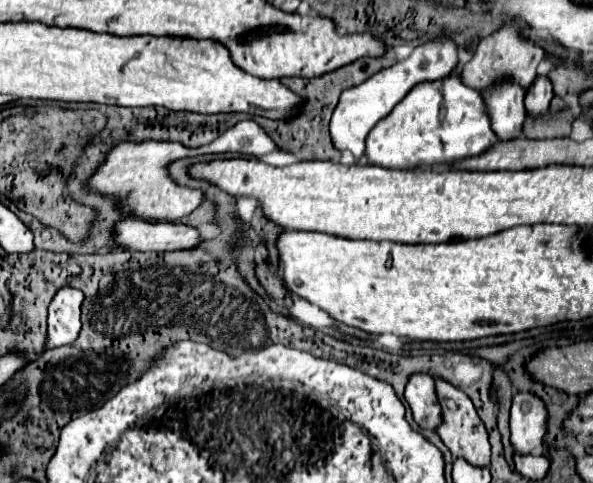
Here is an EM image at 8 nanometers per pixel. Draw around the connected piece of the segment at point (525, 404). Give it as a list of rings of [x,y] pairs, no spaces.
[[[514,393],[512,397],[512,409],[510,409],[510,441],[514,445],[514,451],[518,453],[530,453],[534,447],[540,447],[546,435],[546,419],[548,409],[540,397],[534,393]]]

